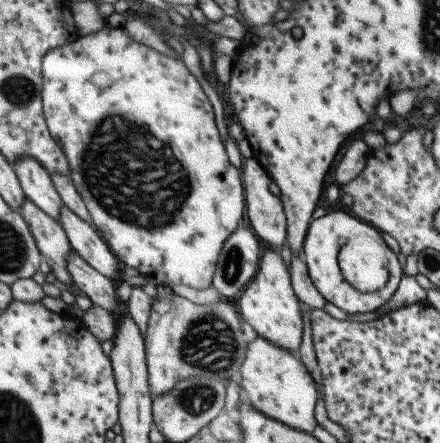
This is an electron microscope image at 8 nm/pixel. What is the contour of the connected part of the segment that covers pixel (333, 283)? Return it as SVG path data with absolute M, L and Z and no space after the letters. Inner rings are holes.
M342 210L328 212L324 216L310 221L306 234L304 235L301 252L307 266L308 276L314 288L323 296L325 302L333 304L336 308L339 308L348 315L375 311L394 294L399 280L402 278L402 271L396 260L396 254L392 253L384 241L382 241L380 232L372 225L356 219L356 217L350 216L350 214L346 214L346 212ZM359 232L372 235L374 240L378 240L380 246L386 248L384 252L386 252L386 258L388 258L388 282L386 282L386 286L380 290L380 292L374 292L374 294L356 294L356 292L342 280L340 271L338 270L338 264L336 264L336 262L338 262L336 255L338 254L338 250L340 250L340 246L342 246L348 238L352 238L352 236Z

